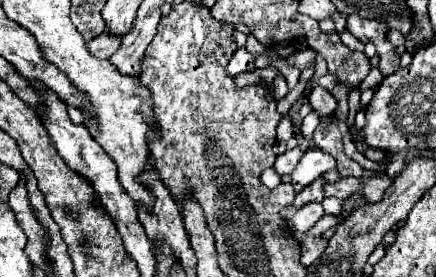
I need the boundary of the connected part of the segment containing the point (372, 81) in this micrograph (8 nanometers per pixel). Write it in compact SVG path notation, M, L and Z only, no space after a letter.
M371 68L371 72L367 74L367 78L359 84L359 90L363 92L363 90L369 90L369 88L375 88L381 80L383 80L383 76L381 76L379 68Z

